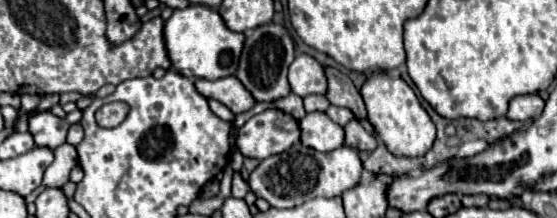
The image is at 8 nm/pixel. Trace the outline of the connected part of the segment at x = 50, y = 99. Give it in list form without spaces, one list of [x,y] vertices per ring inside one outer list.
[[[58,94],[45,95],[41,98],[39,105],[33,110],[33,117],[35,114],[51,109],[54,105],[59,104],[60,96]]]

